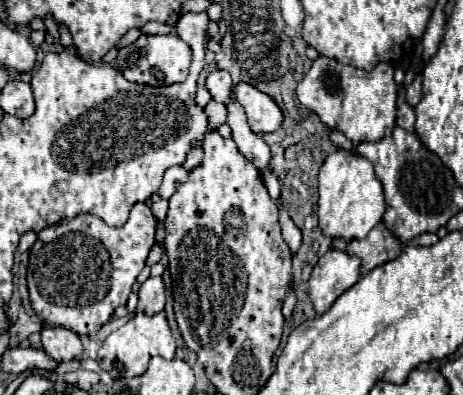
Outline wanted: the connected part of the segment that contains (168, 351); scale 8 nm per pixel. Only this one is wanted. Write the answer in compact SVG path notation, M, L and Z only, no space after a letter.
M136 313L126 325L122 325L120 329L112 331L102 349L98 351L98 363L104 371L108 371L114 379L120 377L136 377L146 373L148 369L148 359L154 355L160 355L164 359L172 359L176 353L176 341L172 337L172 331L168 327L166 321L166 313L158 313L158 315L144 315L144 313Z

